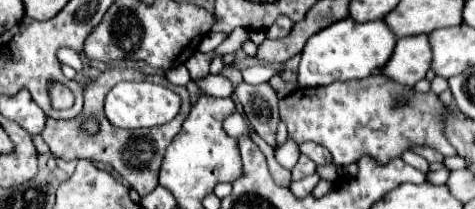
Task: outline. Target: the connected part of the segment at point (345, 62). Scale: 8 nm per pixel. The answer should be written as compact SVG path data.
M346 17L344 21L336 21L328 29L322 29L320 33L308 39L302 51L298 83L300 87L322 87L334 81L370 77L374 71L380 71L388 63L396 41L396 35L388 29L388 25L382 19L358 23L352 21L352 17Z

